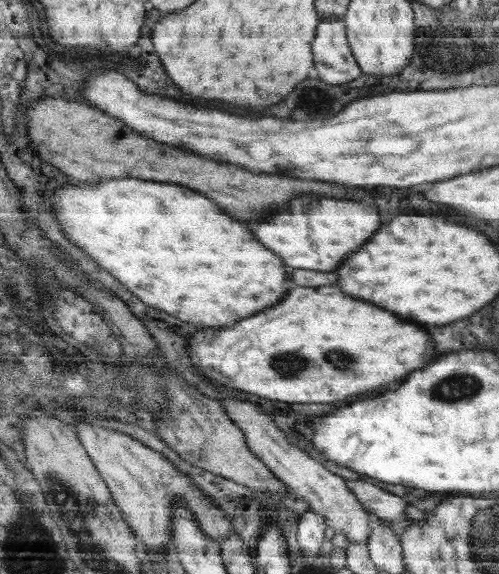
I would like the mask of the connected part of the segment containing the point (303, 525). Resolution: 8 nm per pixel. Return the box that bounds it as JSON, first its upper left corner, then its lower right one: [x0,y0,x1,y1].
[296,510,327,558]

